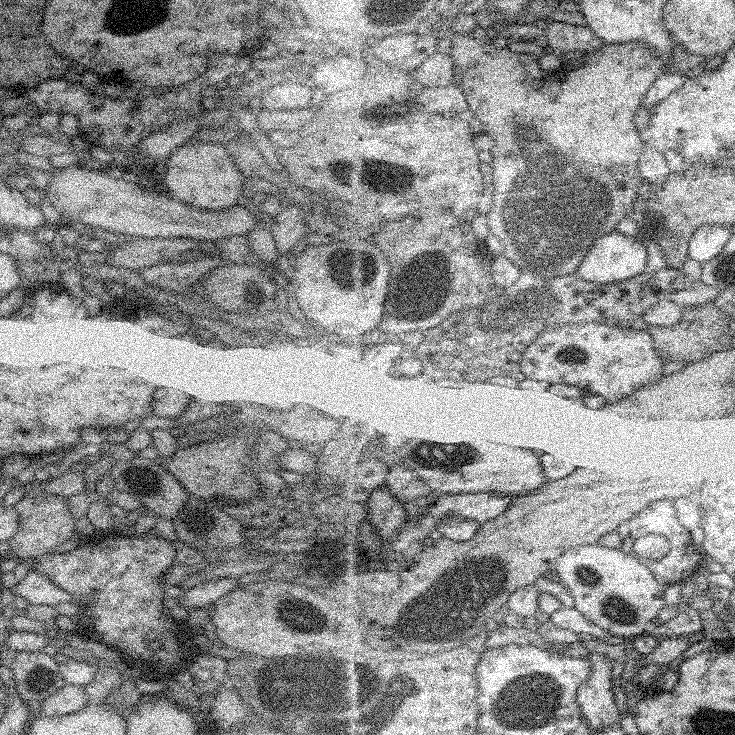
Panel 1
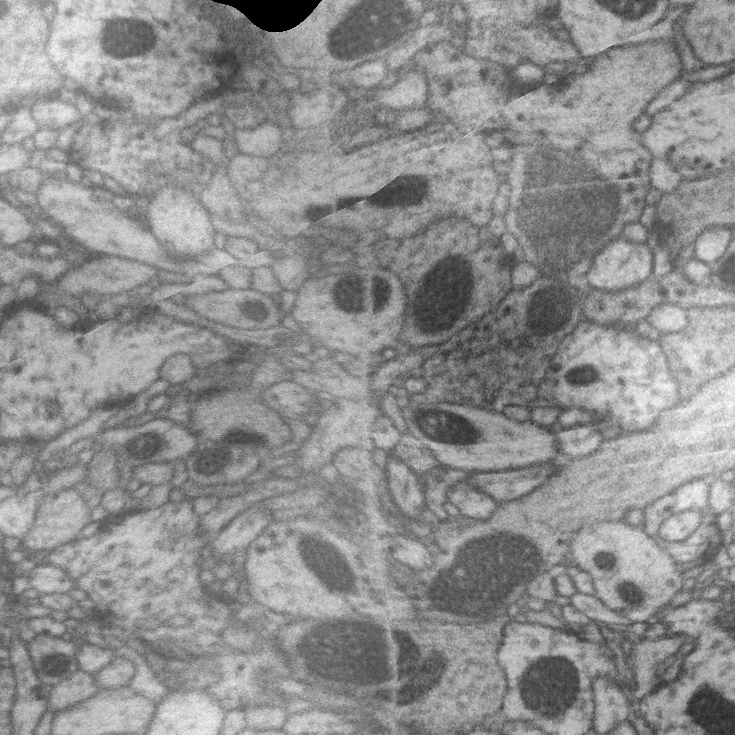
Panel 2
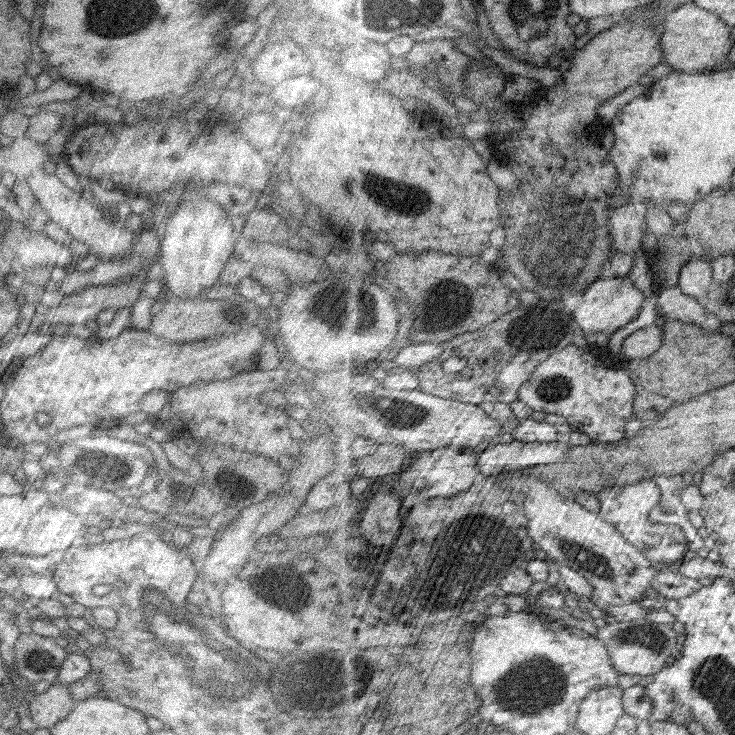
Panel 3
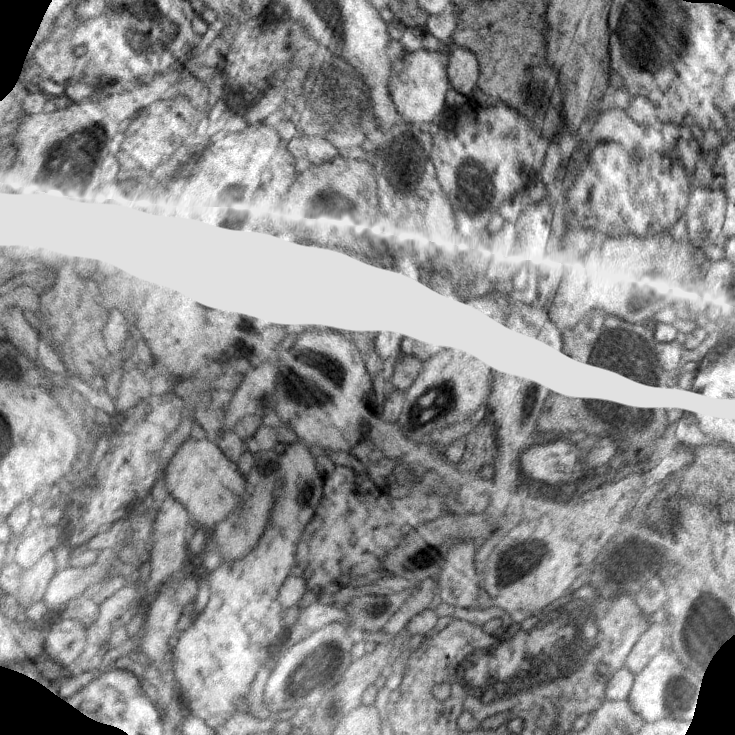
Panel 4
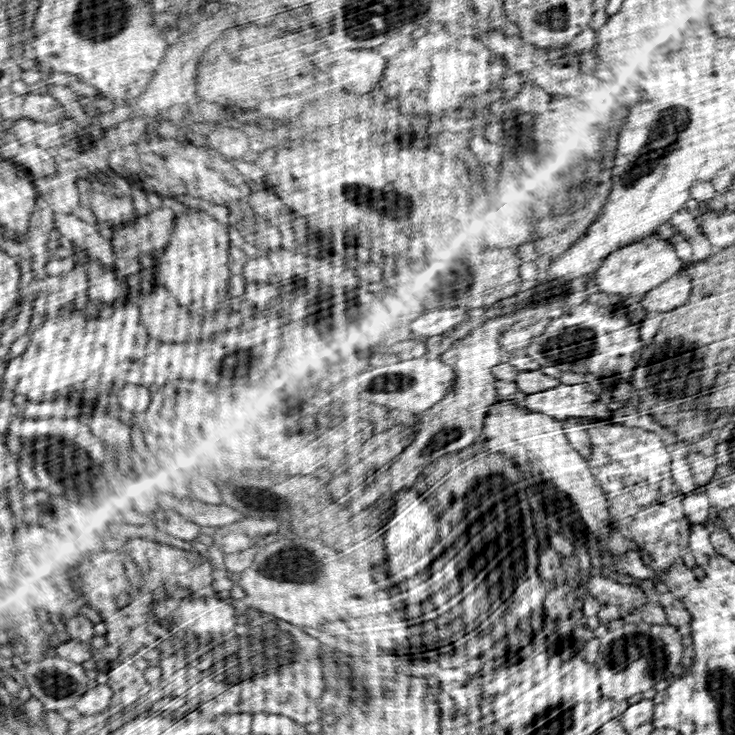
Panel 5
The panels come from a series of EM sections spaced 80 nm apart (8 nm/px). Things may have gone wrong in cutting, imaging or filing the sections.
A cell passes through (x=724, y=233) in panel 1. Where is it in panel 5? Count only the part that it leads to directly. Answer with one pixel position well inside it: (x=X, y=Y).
(x=725, y=229)

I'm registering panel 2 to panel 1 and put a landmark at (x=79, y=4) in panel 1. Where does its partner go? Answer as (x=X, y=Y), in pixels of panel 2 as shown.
(x=77, y=24)

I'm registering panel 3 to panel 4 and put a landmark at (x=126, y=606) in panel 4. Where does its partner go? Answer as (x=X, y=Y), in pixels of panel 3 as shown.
(x=63, y=264)

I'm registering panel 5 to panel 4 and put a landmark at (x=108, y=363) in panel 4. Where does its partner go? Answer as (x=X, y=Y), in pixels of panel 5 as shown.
(x=239, y=110)

